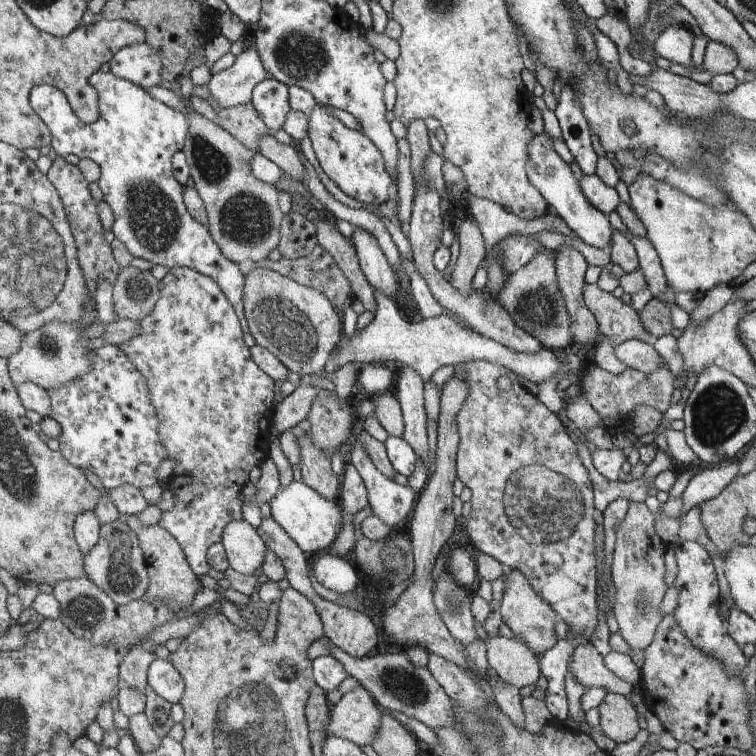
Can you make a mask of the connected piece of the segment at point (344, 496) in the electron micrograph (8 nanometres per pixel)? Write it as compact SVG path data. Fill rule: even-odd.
M348 463L344 468L344 482L342 482L342 490L339 490L339 497L346 514L353 516L369 505L368 493L356 467Z

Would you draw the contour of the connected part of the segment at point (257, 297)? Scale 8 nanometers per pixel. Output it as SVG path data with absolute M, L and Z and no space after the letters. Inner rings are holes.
M255 267L245 276L244 305L249 329L258 345L267 348L288 370L299 374L300 377L320 375L324 372L324 366L330 360L330 354L336 348L336 342L340 340L340 332L342 332L340 316L326 294L306 288L301 283L268 267Z

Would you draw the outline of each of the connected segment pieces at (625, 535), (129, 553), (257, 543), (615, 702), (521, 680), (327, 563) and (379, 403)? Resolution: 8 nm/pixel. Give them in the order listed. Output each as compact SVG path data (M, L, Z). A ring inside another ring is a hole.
M644 499L639 502L628 501L628 511L621 515L620 526L615 527L616 543L610 574L616 589L613 611L619 633L636 652L650 646L659 622L665 617L661 604L667 590L664 581L664 554L667 546L655 530L655 514L647 507Z
M116 519L101 524L99 539L84 555L84 576L90 579L104 594L112 598L117 605L125 605L144 598L149 587L147 564L139 538L127 523Z
M246 520L230 521L221 538L230 568L236 572L252 575L262 564L268 547L258 530Z
M608 691L597 706L600 713L598 727L616 743L625 743L636 738L640 732L639 712L629 697Z
M500 636L490 637L487 646L488 669L495 671L495 674L508 684L516 688L524 688L527 684L535 684L540 678L541 667L538 657L530 650L528 644L518 638L507 638Z
M326 553L320 554L314 560L313 571L316 580L334 592L350 592L358 584L357 568L344 558Z
M380 393L370 397L374 403L374 414L386 429L388 436L402 437L405 431L399 400L391 393Z

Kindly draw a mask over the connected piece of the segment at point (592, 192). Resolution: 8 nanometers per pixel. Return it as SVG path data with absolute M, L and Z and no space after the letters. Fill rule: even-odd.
M586 175L579 179L579 185L593 206L607 216L621 203L616 189L606 185L598 175Z

